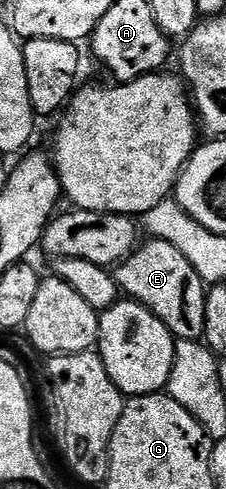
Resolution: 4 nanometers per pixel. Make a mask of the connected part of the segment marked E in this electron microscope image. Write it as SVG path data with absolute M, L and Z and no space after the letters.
M147 239L113 269L113 274L119 293L152 310L152 314L156 314L156 318L160 318L160 322L164 322L164 326L168 326L178 340L201 341L205 337L204 302L207 285L200 274L196 274L192 262L188 262L188 258L184 258L184 254L180 254L172 242Z

